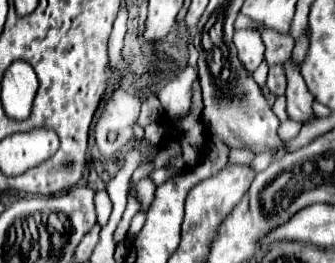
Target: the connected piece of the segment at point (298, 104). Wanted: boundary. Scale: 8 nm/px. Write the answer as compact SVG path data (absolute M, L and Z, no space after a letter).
M293 59L283 63L285 69L285 77L287 77L287 111L291 115L291 119L295 121L305 121L315 117L311 105L315 101L315 97L309 93L299 67L293 63Z

